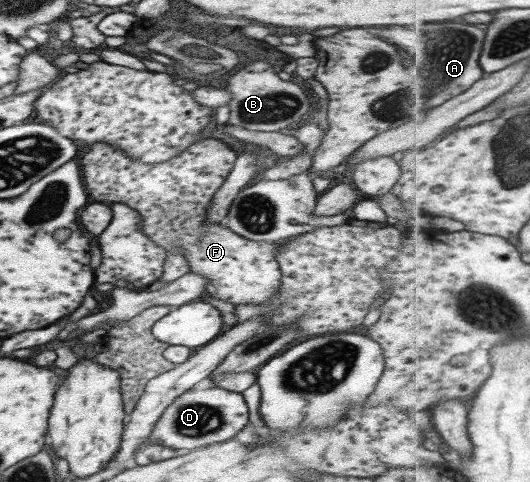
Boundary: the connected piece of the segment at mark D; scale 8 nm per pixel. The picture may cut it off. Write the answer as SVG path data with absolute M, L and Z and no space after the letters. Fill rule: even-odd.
M219 387L203 390L186 390L175 397L171 404L162 410L159 420L154 424L146 442L157 442L177 450L187 450L225 442L233 438L247 423L247 406L241 393L231 392Z

